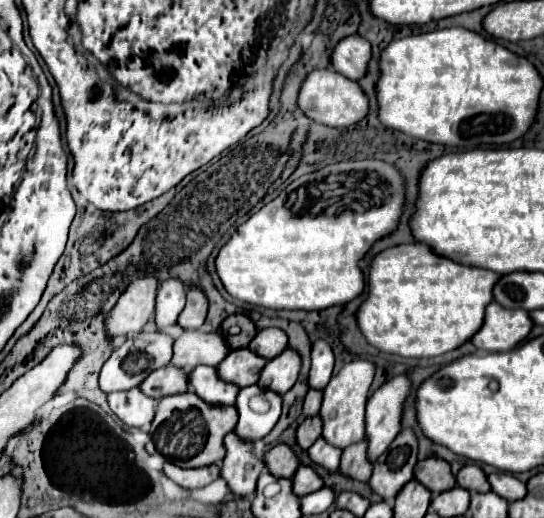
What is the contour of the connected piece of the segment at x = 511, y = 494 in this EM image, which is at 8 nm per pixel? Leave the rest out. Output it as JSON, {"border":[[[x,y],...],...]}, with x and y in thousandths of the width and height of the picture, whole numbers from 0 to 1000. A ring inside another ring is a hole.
{"border":[[[904,913],[904,917],[897,917],[897,932],[901,932],[904,948],[912,956],[926,959],[930,967],[949,967],[967,956],[967,936],[938,913]]]}

